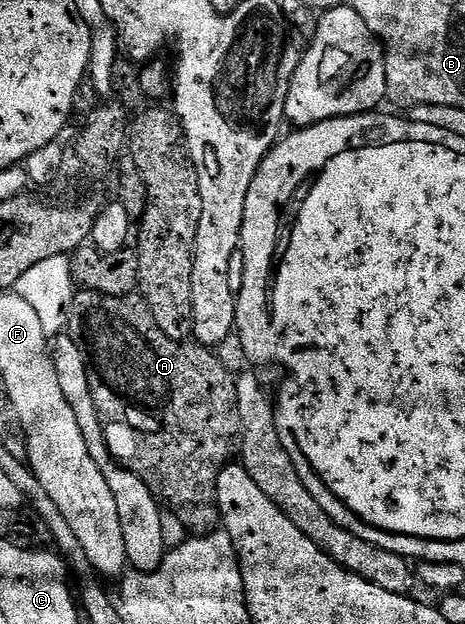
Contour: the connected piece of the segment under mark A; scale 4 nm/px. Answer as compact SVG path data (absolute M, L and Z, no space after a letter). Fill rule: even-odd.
M82 289L75 292L72 303L68 307L68 335L80 347L80 351L86 360L88 371L88 387L92 391L92 399L96 403L98 417L102 421L102 435L106 438L106 445L110 448L110 455L124 466L131 469L138 478L152 491L152 495L158 500L159 506L165 512L176 515L180 523L184 523L187 534L205 535L213 533L219 528L220 514L218 511L218 476L224 466L231 464L236 446L240 441L242 424L238 418L238 404L236 403L236 377L232 372L222 366L222 361L217 357L217 352L211 351L207 346L197 343L183 343L168 339L160 327L152 319L150 309L142 301L141 296L131 295L128 297L103 297L100 293L93 293L91 289Z

